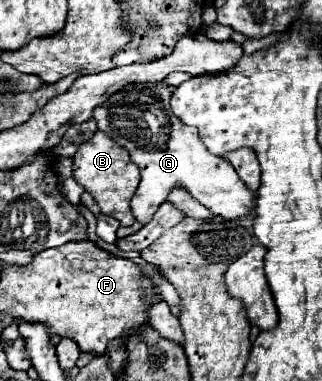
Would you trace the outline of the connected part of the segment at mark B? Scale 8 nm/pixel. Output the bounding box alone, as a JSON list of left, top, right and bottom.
[72,130,140,226]

